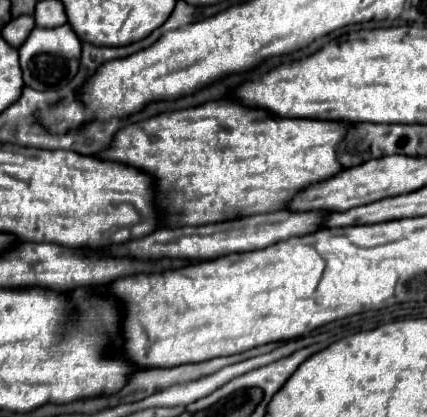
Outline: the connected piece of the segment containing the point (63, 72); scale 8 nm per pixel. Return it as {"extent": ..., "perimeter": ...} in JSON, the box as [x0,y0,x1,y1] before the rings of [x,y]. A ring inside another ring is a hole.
{"extent":[20,24,82,90],"perimeter":[[[64,24],[62,28],[34,28],[26,44],[22,44],[20,48],[20,66],[24,74],[24,84],[34,90],[62,88],[76,76],[80,66],[80,52],[82,44],[70,24]]]}

